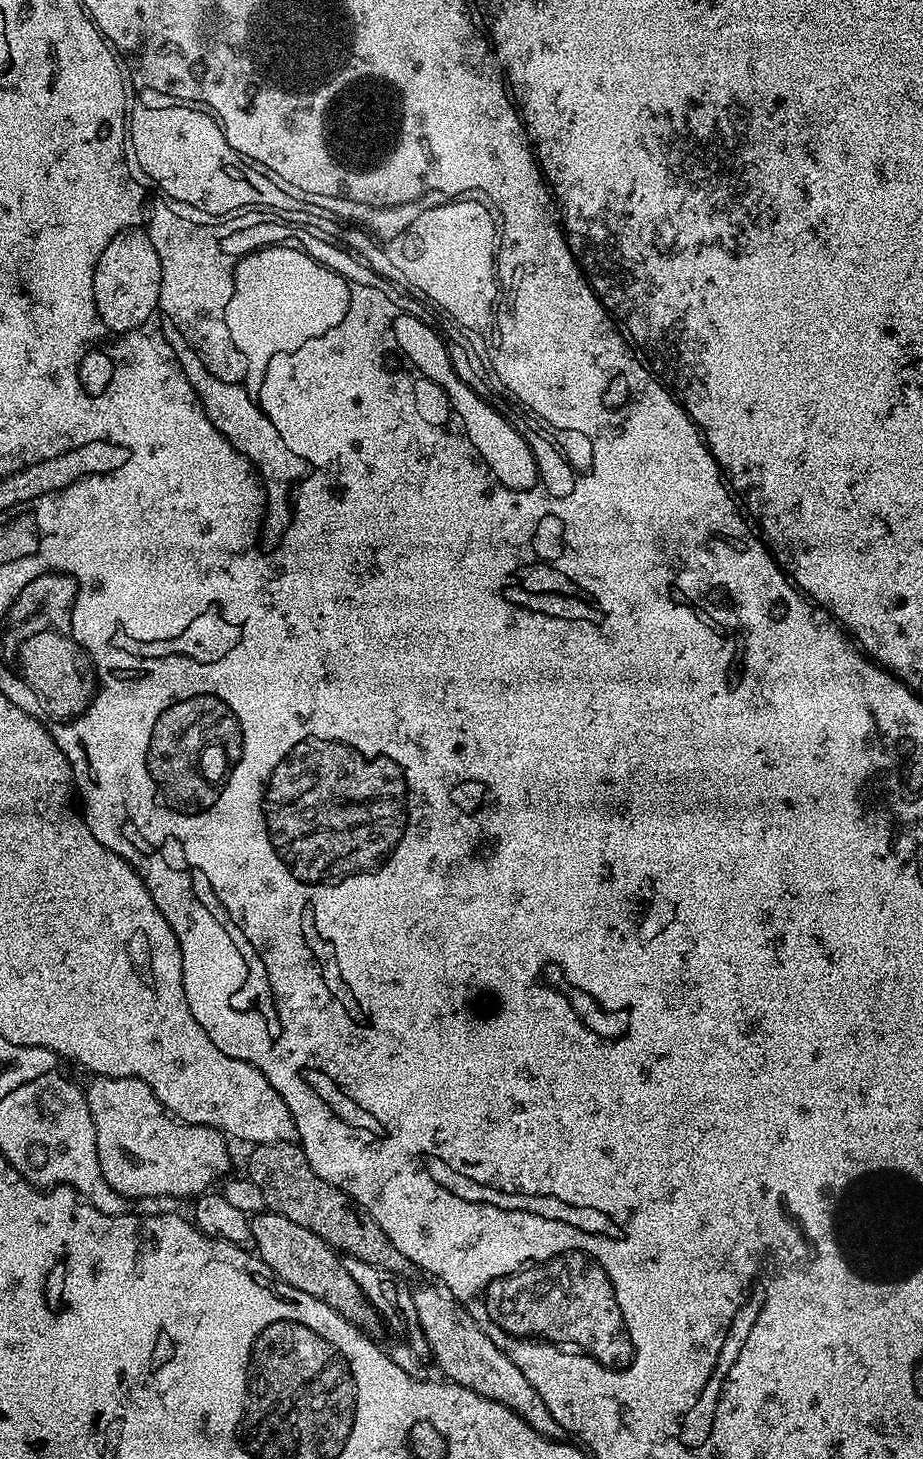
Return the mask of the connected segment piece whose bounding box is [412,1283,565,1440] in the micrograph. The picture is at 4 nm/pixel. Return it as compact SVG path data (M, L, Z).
M424 1284L421 1288L413 1287L412 1297L414 1298L414 1310L418 1314L418 1326L422 1326L424 1331L431 1359L436 1359L437 1366L448 1375L445 1377L451 1383L461 1384L464 1388L473 1388L475 1392L482 1394L482 1398L502 1402L502 1406L517 1412L531 1428L538 1430L538 1434L549 1436L552 1440L561 1439L565 1435L564 1427L554 1418L554 1414L550 1414L550 1410L546 1410L542 1402L542 1394L538 1394L538 1390L530 1386L526 1374L522 1374L522 1370L518 1370L518 1366L514 1366L514 1362L510 1362L510 1358L506 1358L506 1354L502 1354L502 1350L498 1350L498 1346L490 1342L482 1326L474 1322L472 1315L460 1305L459 1300L455 1300L449 1294L447 1288L432 1284Z

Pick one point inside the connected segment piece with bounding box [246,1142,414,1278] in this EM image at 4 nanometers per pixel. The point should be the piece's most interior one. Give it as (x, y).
(289, 1186)

